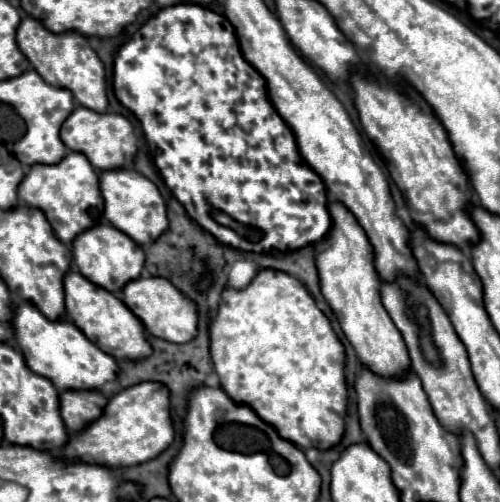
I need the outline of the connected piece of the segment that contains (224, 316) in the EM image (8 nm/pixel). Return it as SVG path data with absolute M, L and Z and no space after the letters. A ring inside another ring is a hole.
M261 269L245 289L225 285L219 307L209 321L209 349L223 391L235 403L247 403L265 423L273 425L283 439L301 449L329 449L339 443L347 411L347 387L343 375L345 349L331 329L329 319L315 305L315 299L293 275Z

